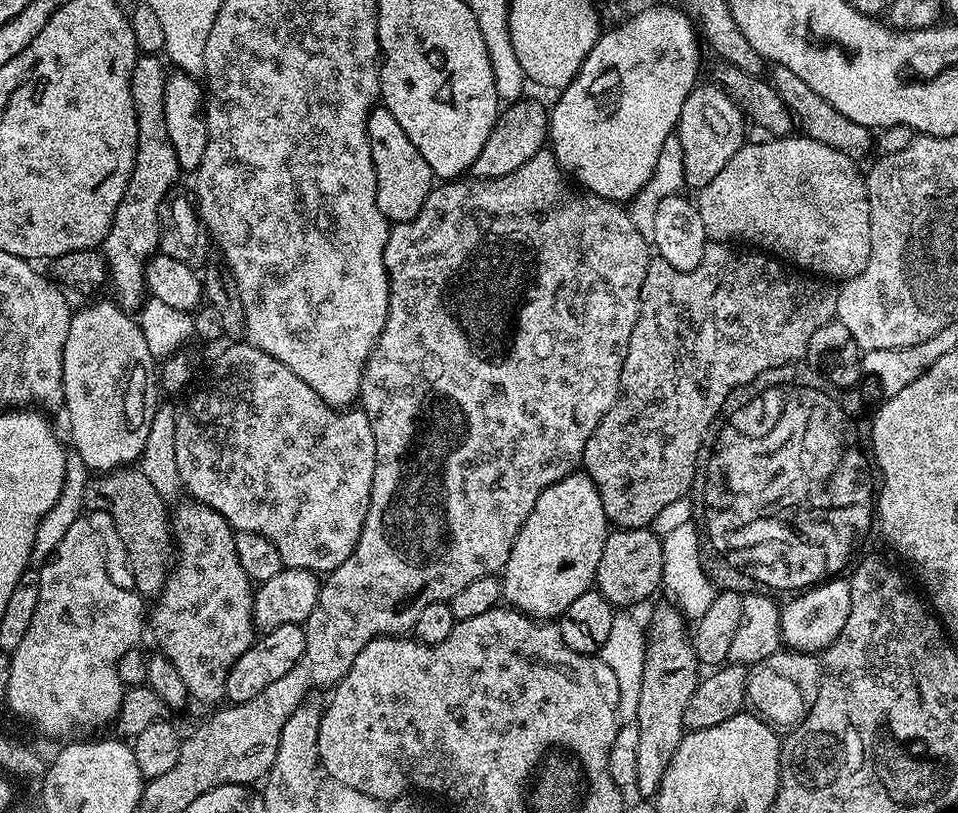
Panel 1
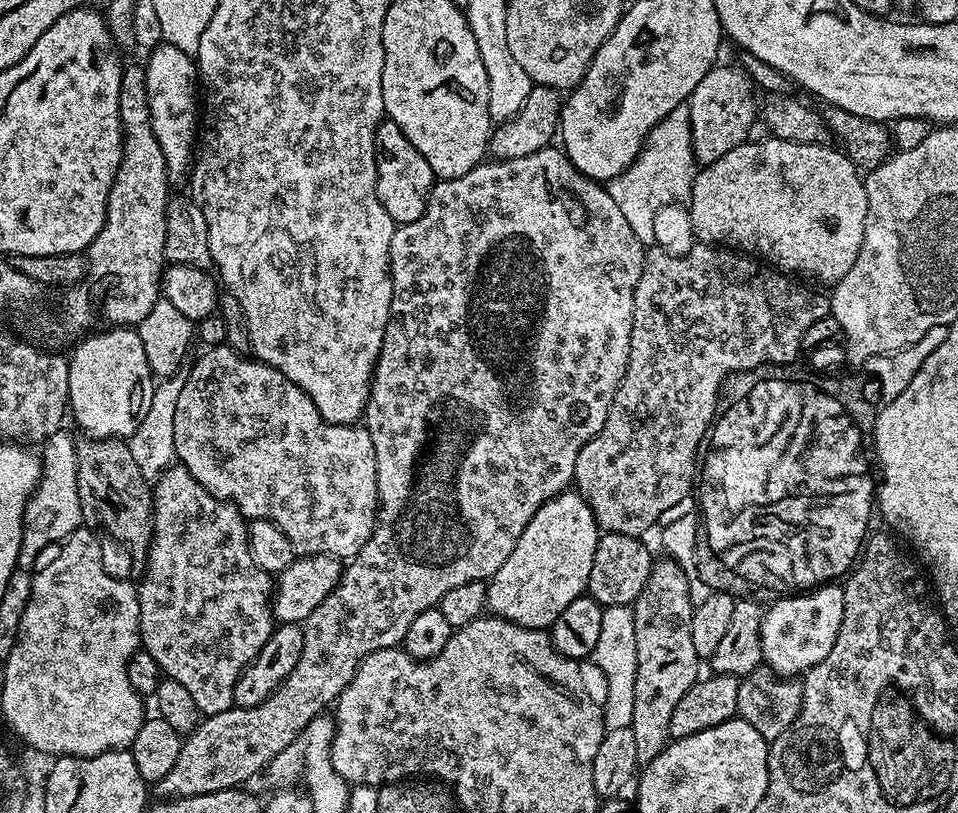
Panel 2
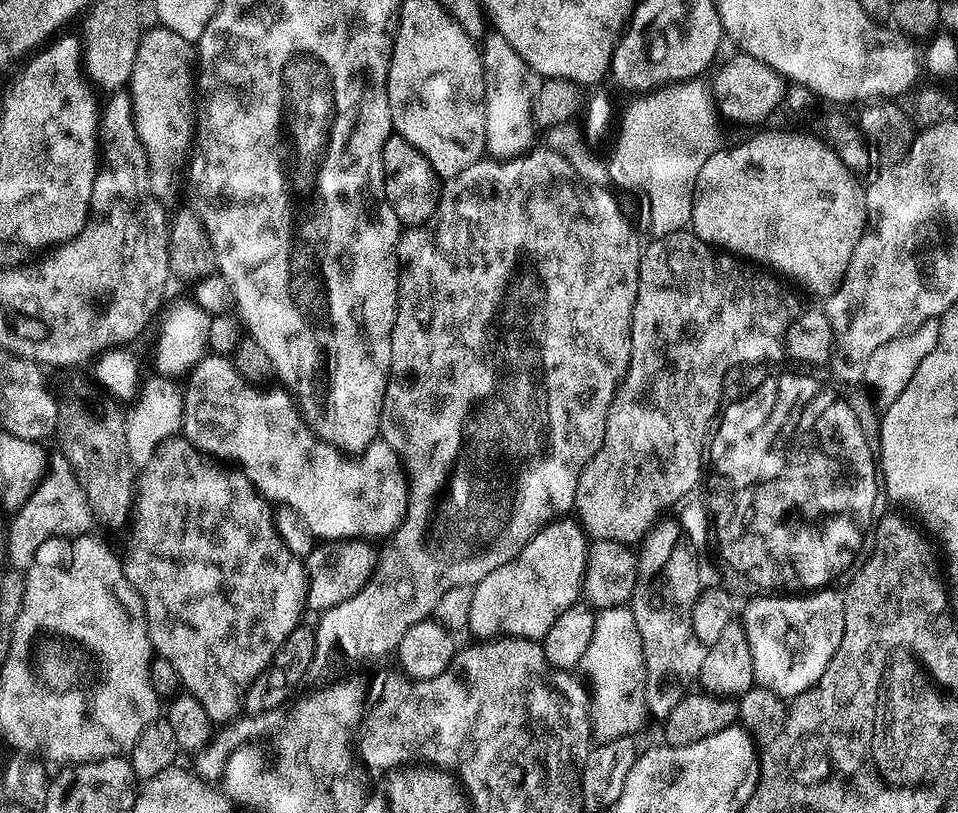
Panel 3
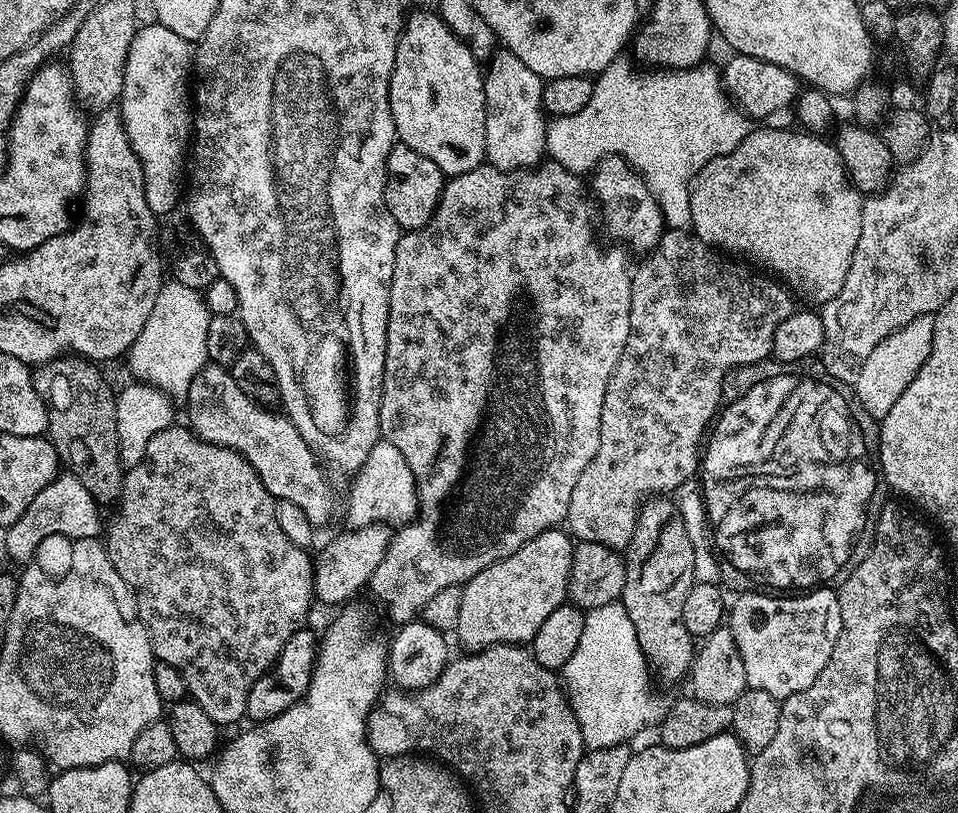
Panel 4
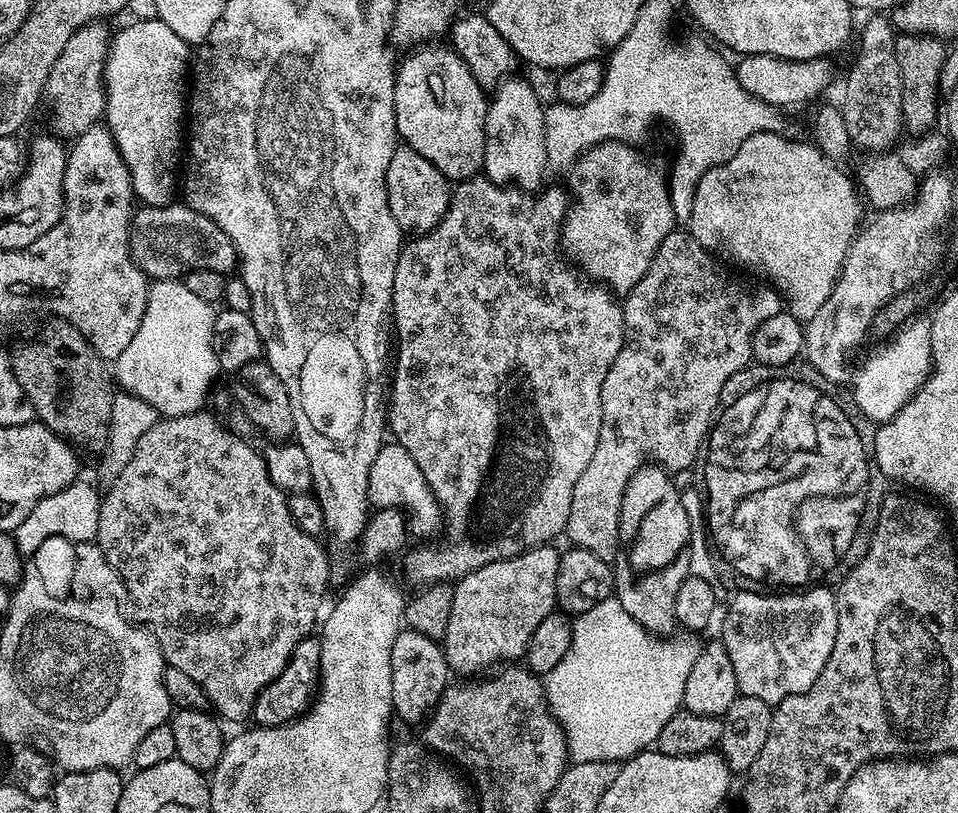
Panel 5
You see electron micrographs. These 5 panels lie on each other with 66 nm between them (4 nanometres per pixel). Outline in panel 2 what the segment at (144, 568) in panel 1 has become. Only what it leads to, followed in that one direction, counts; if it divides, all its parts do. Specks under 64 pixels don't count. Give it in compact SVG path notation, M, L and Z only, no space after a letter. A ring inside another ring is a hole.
M123 439L76 440L76 481L78 498L89 517L104 523L104 528L120 544L125 544L132 551L132 556L139 562L147 561L148 548L152 544L152 489L150 480L143 476L134 462L129 445Z

